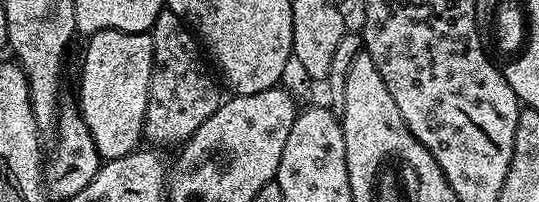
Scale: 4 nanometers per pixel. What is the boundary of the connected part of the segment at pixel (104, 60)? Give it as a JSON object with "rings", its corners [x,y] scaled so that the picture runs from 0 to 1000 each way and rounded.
{"rings":[[[184,153],[160,198],[154,337],[147,351],[148,564],[173,658],[186,792],[243,762],[265,688],[269,540],[276,520],[280,351],[288,332],[288,228],[275,158]]]}

